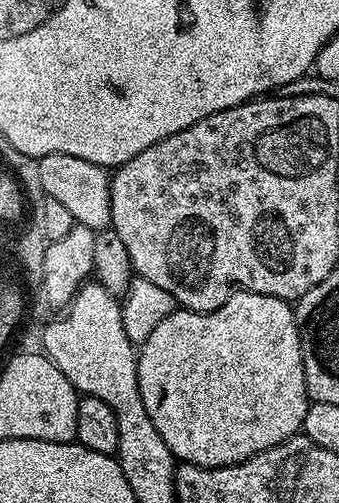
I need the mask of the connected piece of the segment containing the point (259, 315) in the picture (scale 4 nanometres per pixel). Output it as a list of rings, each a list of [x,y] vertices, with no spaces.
[[[235,291],[215,311],[196,313],[190,309],[178,307],[151,335],[147,335],[145,342],[139,346],[137,353],[137,382],[139,383],[139,395],[143,399],[143,407],[147,407],[147,415],[151,415],[151,423],[155,423],[155,431],[163,435],[163,443],[173,453],[178,462],[187,465],[202,465],[208,469],[234,465],[240,461],[254,457],[257,453],[267,451],[279,443],[283,443],[288,437],[298,436],[305,424],[305,416],[311,404],[311,398],[305,386],[305,372],[303,371],[303,355],[301,354],[301,336],[297,330],[297,314],[290,302],[263,295],[262,293],[250,293],[248,291]]]

